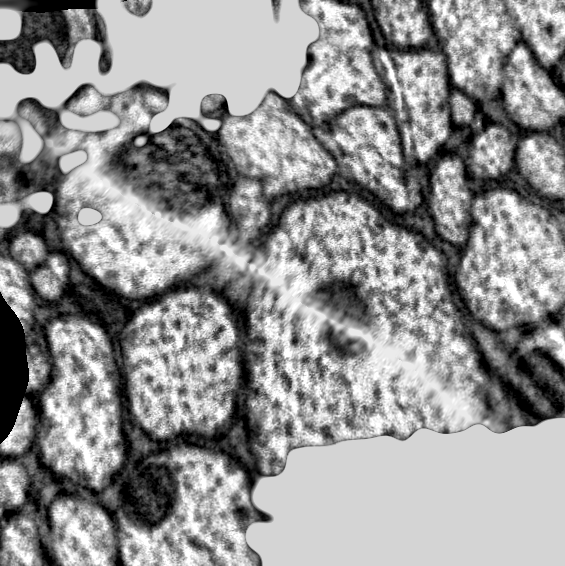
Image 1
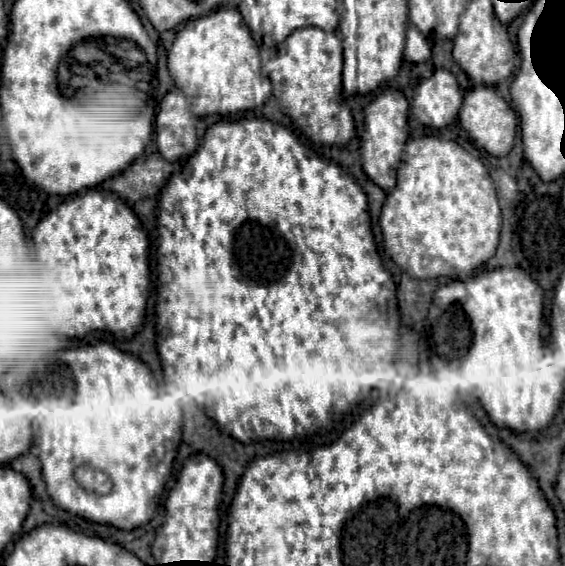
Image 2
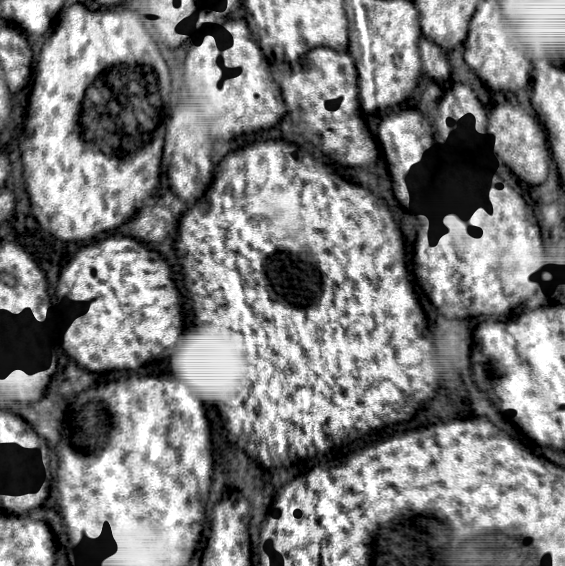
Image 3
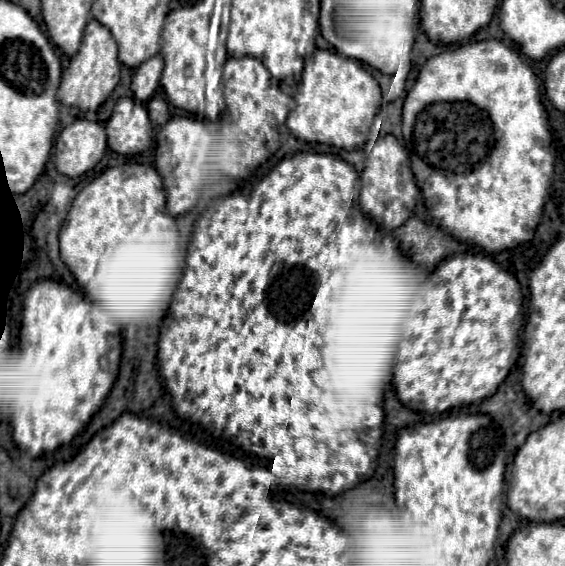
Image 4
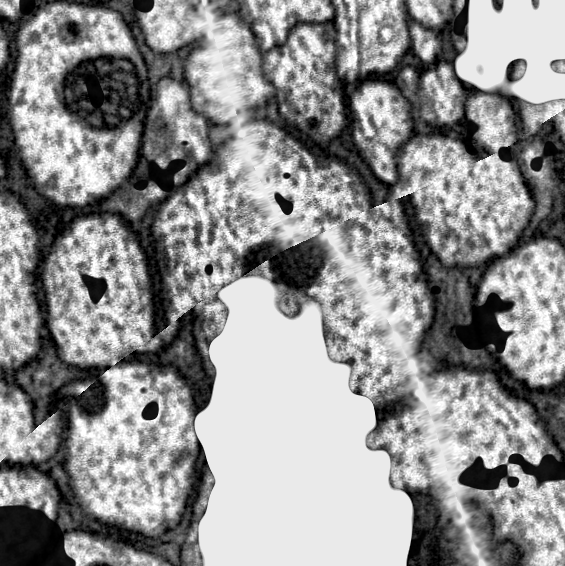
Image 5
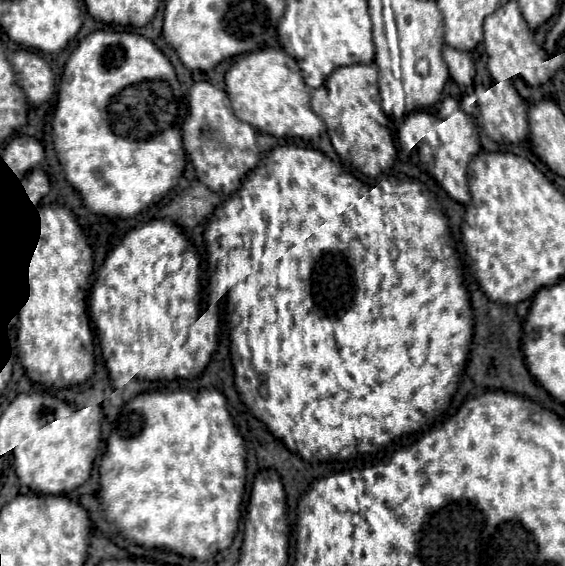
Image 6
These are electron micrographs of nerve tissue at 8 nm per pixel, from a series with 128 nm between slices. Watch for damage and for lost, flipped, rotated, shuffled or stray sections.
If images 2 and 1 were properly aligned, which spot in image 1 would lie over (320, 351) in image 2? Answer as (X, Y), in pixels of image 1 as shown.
(422, 418)

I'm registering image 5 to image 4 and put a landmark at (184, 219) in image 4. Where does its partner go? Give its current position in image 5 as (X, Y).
(381, 188)

